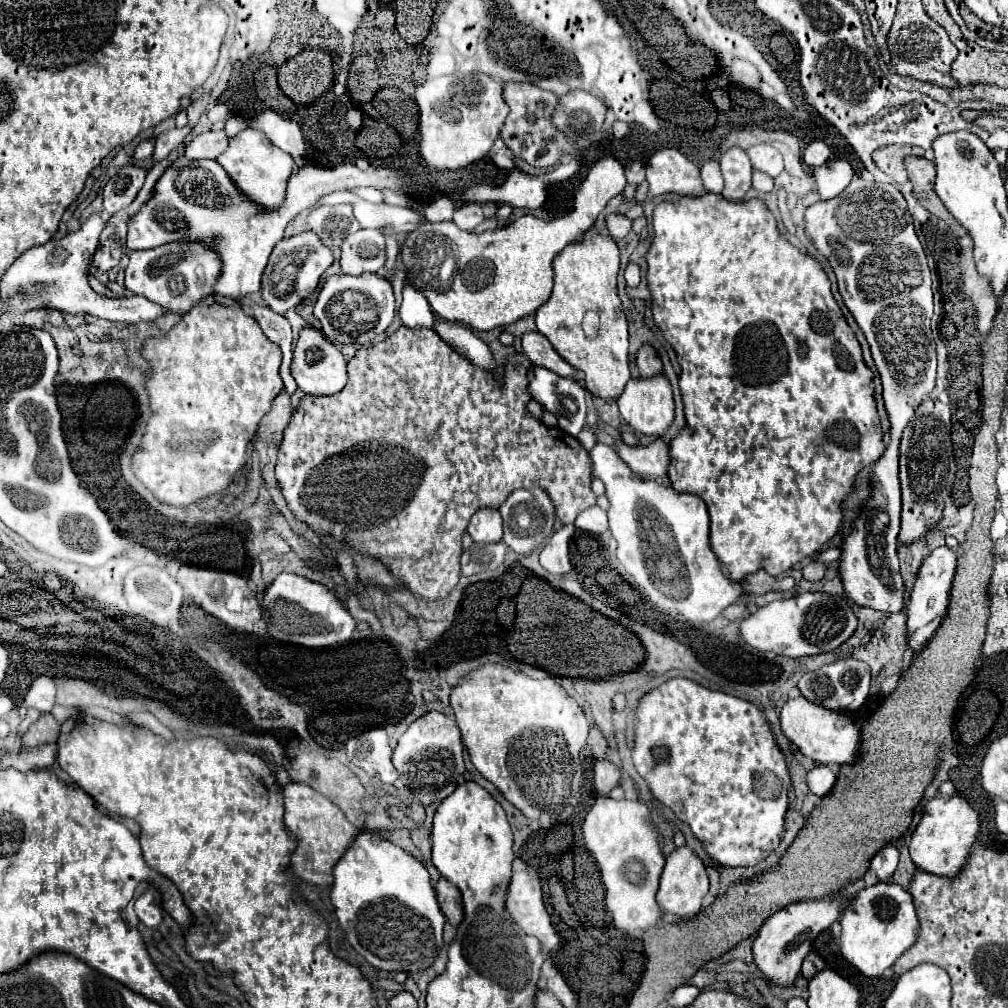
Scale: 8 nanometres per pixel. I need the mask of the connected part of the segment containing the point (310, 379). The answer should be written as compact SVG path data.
M313 328L301 330L301 336L299 336L297 346L295 346L291 374L293 374L295 382L297 382L297 386L305 394L323 396L323 394L337 394L339 390L343 390L343 386L347 382L345 366L347 366L347 362L345 362L343 354L319 330L313 330Z

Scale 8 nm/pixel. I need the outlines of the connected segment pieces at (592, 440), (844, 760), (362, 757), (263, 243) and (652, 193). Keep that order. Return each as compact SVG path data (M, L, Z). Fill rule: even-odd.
M585 426L581 432L579 432L579 436L577 436L577 440L583 444L583 448L585 450L591 450L595 444L597 444L597 436L595 436L595 426Z
M803 696L785 702L781 710L781 728L783 734L801 750L801 754L819 764L855 764L861 756L861 730L857 728L855 720L847 714L811 704Z
M371 728L359 736L353 736L345 744L349 760L363 768L369 776L379 778L385 784L393 784L399 776L391 762L393 748L383 728Z
M179 156L161 174L153 188L153 196L135 212L127 226L127 248L147 250L175 240L201 240L211 244L223 262L223 272L215 284L215 292L233 300L261 290L261 274L273 246L283 238L285 226L303 210L317 204L317 200L335 190L349 190L359 186L361 170L355 164L339 164L333 168L305 166L299 168L287 184L287 198L275 212L263 210L249 202L229 180L225 170L215 160L191 160Z
M675 148L659 150L647 164L649 192L645 202L651 202L663 194L677 196L701 196L703 182L699 166Z

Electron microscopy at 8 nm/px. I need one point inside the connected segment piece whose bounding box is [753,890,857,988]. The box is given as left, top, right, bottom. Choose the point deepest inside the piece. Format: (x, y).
(785, 939)

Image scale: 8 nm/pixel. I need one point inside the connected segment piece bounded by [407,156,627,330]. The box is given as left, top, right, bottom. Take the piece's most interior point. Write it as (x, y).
(501, 275)

